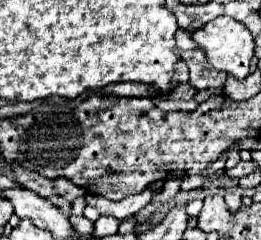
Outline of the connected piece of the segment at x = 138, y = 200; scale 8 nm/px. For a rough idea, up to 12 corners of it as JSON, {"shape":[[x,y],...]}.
{"shape":[[154,185],[122,201],[86,193],[86,203],[116,219],[128,219],[152,201]]}

